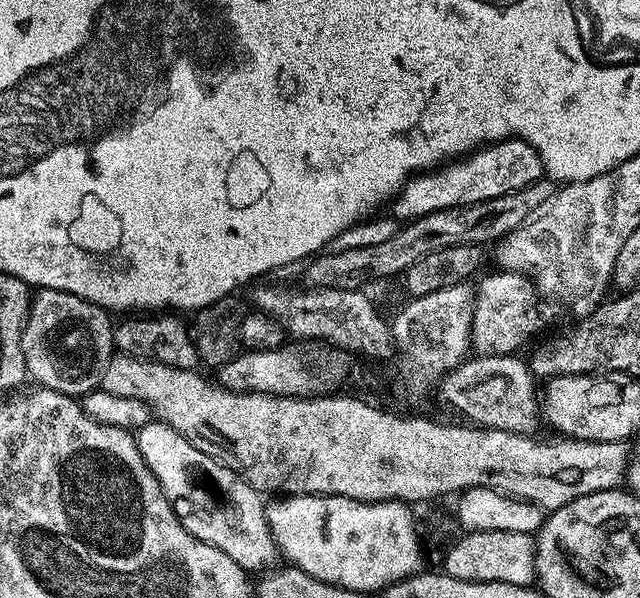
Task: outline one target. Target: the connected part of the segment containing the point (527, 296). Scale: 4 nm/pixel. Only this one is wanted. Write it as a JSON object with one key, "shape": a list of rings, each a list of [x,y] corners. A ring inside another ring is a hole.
{"shape":[[[507,273],[500,275],[496,279],[493,287],[480,287],[476,296],[476,318],[474,320],[474,339],[481,348],[492,353],[501,355],[511,355],[519,352],[519,347],[524,347],[540,330],[544,327],[544,322],[548,319],[548,311],[544,308],[541,292],[535,282],[524,273]]]}

